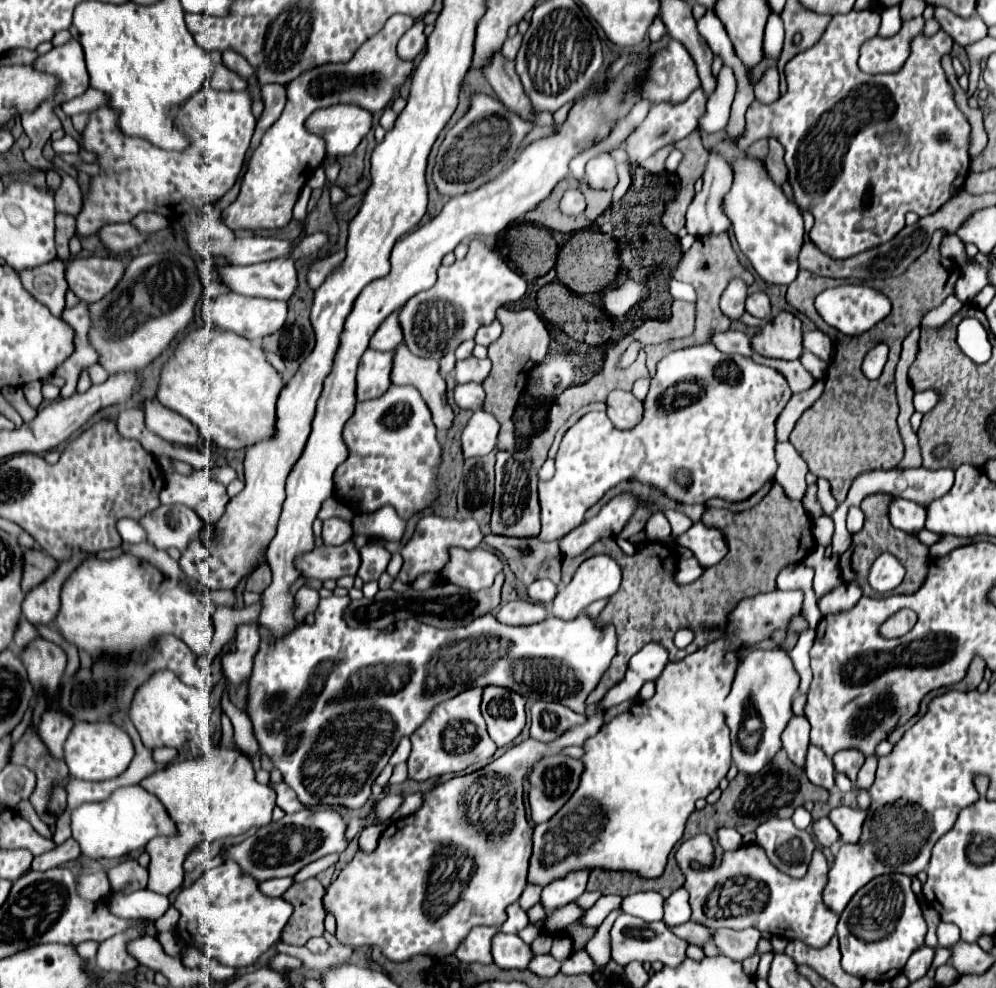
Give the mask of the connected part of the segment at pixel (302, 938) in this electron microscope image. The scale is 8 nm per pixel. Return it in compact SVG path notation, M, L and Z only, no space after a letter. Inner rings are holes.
M318 879L294 883L282 897L294 905L294 913L282 931L284 943L304 945L310 937L324 933L324 887Z

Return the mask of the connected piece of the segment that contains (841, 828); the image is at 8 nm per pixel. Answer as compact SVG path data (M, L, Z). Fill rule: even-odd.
M834 807L828 813L828 819L838 829L842 843L858 843L862 833L862 823L866 819L866 813L852 807Z

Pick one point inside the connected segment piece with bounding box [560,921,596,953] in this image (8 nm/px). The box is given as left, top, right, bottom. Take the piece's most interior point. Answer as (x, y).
(579, 935)

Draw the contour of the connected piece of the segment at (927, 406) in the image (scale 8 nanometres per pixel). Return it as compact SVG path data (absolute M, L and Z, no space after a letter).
M918 391L914 393L914 407L920 413L928 413L936 405L936 393L934 391Z

